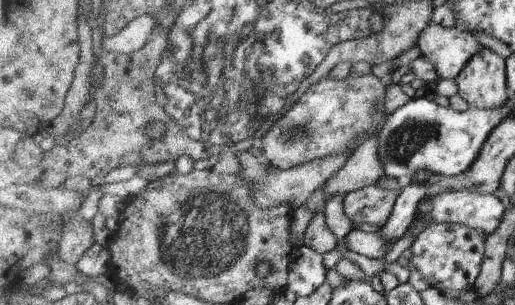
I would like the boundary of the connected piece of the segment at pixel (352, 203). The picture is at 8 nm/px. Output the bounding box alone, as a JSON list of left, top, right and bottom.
[343,185,402,229]

